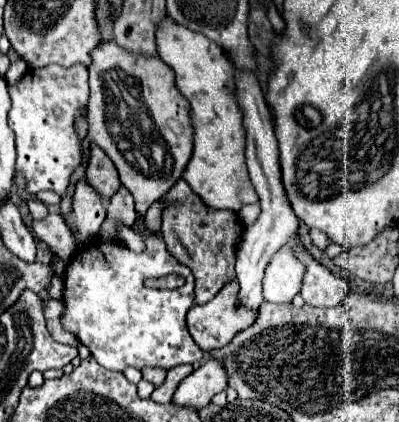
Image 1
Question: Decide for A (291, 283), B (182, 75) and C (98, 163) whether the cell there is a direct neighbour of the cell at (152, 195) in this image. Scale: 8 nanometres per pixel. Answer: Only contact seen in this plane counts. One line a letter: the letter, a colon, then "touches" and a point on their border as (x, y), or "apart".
A: apart
B: touches (188, 107)
C: touches (111, 161)

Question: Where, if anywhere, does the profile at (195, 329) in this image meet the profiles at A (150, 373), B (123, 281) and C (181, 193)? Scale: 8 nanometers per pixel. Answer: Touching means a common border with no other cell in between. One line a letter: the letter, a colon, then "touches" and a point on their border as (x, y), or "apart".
A: apart
B: touches (189, 331)
C: touches (215, 293)

